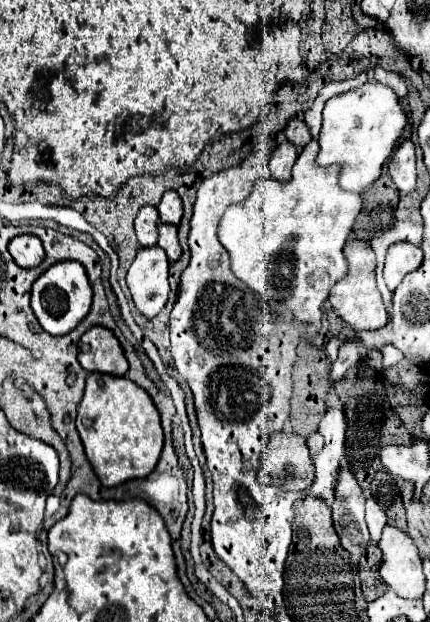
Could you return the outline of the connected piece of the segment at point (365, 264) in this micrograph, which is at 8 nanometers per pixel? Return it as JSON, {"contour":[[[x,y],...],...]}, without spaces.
{"contour":[[[350,239],[344,247],[344,257],[348,261],[348,273],[336,281],[336,285],[330,291],[330,307],[338,313],[338,317],[348,323],[354,331],[374,331],[382,329],[388,323],[388,313],[384,309],[380,291],[376,287],[374,269],[376,269],[376,257],[366,241]]]}

